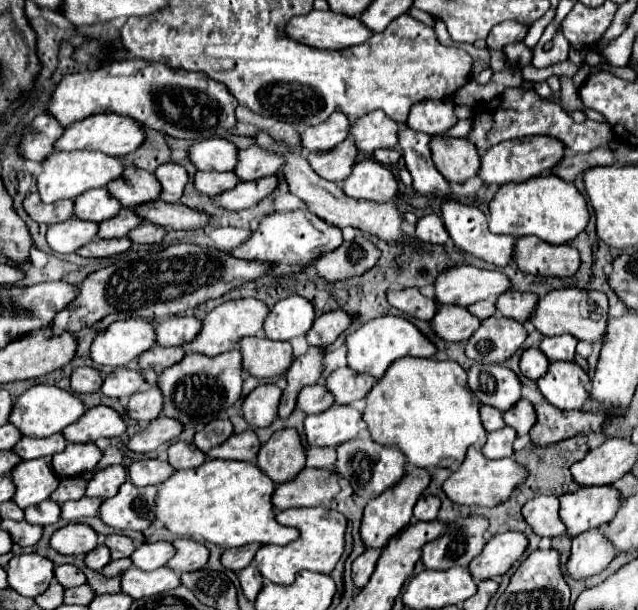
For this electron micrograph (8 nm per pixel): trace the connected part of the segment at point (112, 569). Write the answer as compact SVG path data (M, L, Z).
M121 558L121 560L113 560L113 562L109 562L101 572L105 574L105 576L117 576L117 574L123 574L127 568L131 568L133 566L133 562L131 562L131 558Z

